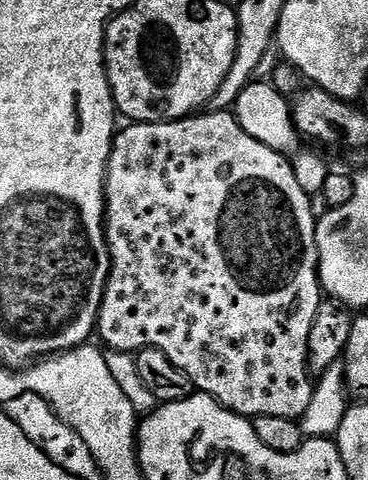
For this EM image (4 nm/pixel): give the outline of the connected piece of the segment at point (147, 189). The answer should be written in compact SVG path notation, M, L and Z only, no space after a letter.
M209 110L204 114L187 116L184 120L166 120L159 124L133 122L125 127L129 128L123 129L124 127L122 127L114 135L113 149L109 155L109 165L107 166L107 174L105 175L105 234L109 238L111 270L109 271L109 281L105 287L101 310L97 319L96 331L99 333L99 336L101 332L102 342L100 341L100 343L106 349L130 354L136 354L143 348L158 348L159 350L163 350L163 354L167 354L167 358L171 358L171 362L175 362L175 366L179 366L179 370L183 370L183 374L187 374L191 378L194 389L198 393L214 396L224 408L237 412L240 416L250 418L255 416L274 416L275 418L297 420L307 410L307 406L311 406L314 381L311 379L309 370L309 339L311 338L311 326L315 322L315 314L319 310L323 299L321 278L317 275L318 217L316 215L313 216L313 204L309 201L312 200L310 193L305 192L303 186L299 186L299 178L295 178L295 170L292 163L282 153L271 150L271 146L263 146L263 142L255 142L255 138L251 138L251 134L247 134L247 130L243 130L243 126L239 126L239 122L232 111L214 112Z

